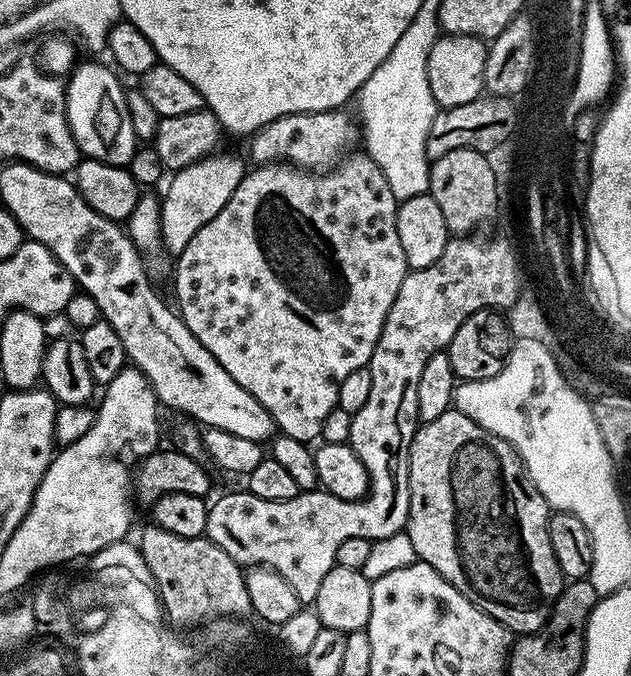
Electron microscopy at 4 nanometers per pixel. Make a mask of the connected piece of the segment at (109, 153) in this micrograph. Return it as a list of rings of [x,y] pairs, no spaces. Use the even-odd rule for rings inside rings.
[[[80,62],[72,69],[64,89],[66,118],[76,145],[87,159],[126,166],[134,158],[138,141],[134,126],[130,126],[126,88],[120,85],[121,77],[105,64]]]

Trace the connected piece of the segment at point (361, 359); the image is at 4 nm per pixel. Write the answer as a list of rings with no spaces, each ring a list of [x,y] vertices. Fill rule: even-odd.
[[[345,155],[339,164],[321,172],[297,168],[295,164],[287,162],[262,164],[253,167],[253,172],[245,171],[230,202],[226,202],[226,206],[222,206],[222,210],[218,210],[218,214],[194,234],[194,238],[183,241],[181,248],[184,249],[176,260],[174,304],[191,334],[234,378],[234,382],[248,390],[266,408],[281,433],[303,442],[315,441],[319,437],[326,414],[336,408],[342,378],[348,377],[353,370],[368,367],[368,359],[374,354],[374,346],[382,334],[386,314],[390,314],[390,306],[394,306],[394,298],[398,298],[398,290],[402,290],[402,282],[410,271],[402,242],[398,242],[398,201],[391,193],[386,175],[369,155],[352,155]]]

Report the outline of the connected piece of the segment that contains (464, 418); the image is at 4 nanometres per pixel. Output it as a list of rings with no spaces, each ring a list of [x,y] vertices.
[[[450,410],[446,414],[434,418],[434,422],[420,424],[417,427],[408,451],[408,485],[410,486],[410,510],[408,511],[406,531],[410,542],[414,542],[417,557],[423,563],[434,566],[434,570],[438,570],[438,574],[442,574],[442,578],[446,578],[446,582],[450,582],[450,586],[454,586],[467,600],[474,602],[474,606],[478,606],[478,610],[490,614],[490,618],[494,618],[499,624],[506,626],[509,632],[513,634],[537,632],[548,621],[548,615],[552,613],[552,606],[560,597],[566,581],[558,566],[558,558],[554,558],[554,546],[550,546],[549,506],[534,486],[527,470],[524,469],[524,463],[520,461],[520,456],[510,446],[510,442],[490,434],[466,414]]]

